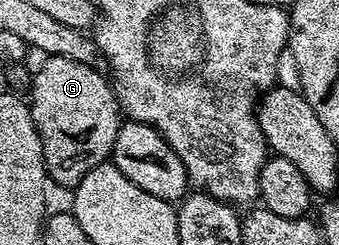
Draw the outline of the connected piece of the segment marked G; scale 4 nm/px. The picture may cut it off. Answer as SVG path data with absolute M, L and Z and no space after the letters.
M50 56L41 68L35 69L30 107L34 126L42 138L44 168L53 185L79 184L87 172L105 163L112 155L122 113L109 77L96 70L91 64L61 56Z

